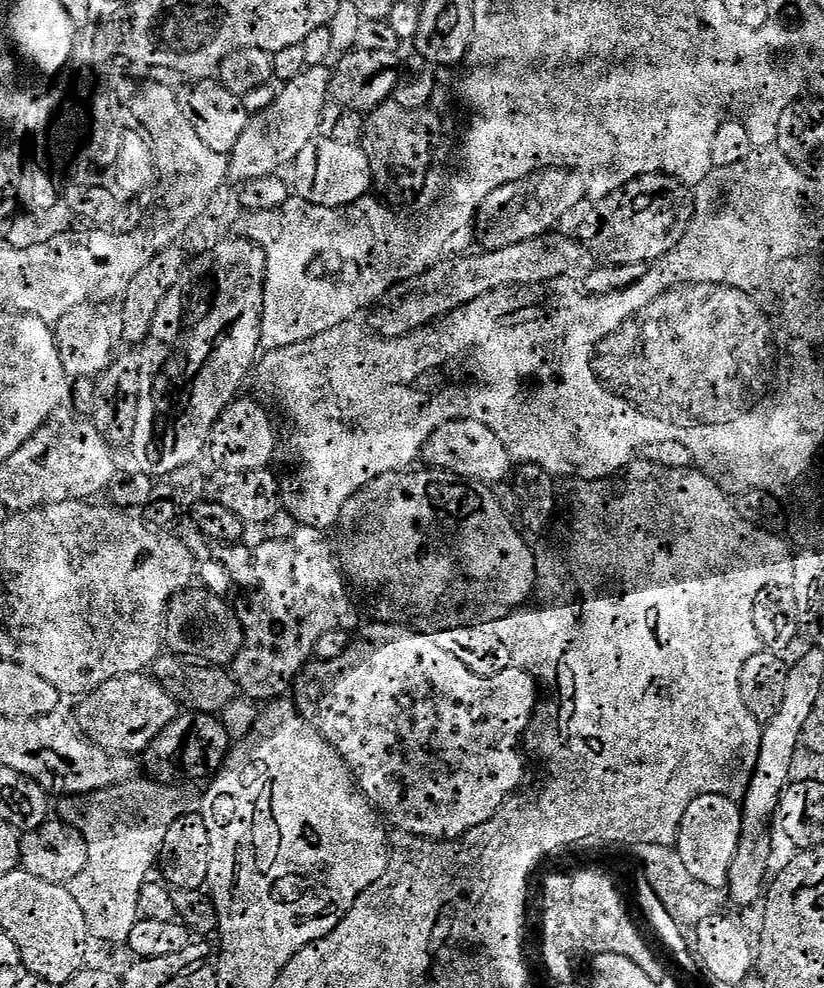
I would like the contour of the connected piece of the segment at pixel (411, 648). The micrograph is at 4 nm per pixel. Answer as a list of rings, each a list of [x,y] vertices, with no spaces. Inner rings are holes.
[[[371,622],[352,640],[352,645],[345,652],[337,654],[333,660],[320,660],[312,664],[296,680],[296,696],[294,703],[296,709],[342,754],[342,758],[356,776],[366,798],[372,803],[373,808],[393,829],[408,832],[411,836],[422,836],[426,840],[457,840],[465,836],[471,828],[482,826],[495,816],[500,807],[506,803],[508,797],[517,791],[516,788],[524,780],[525,753],[521,751],[525,732],[532,720],[532,714],[538,703],[538,681],[528,672],[523,672],[518,667],[502,670],[502,674],[493,676],[479,676],[474,670],[467,668],[454,654],[449,654],[438,646],[435,635],[409,628],[402,624],[389,624],[387,622]]]

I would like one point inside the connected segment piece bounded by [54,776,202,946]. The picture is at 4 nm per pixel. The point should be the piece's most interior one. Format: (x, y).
(122, 837)

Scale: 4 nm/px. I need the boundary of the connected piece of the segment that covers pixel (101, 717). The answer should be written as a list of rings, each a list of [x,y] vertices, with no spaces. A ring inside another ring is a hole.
[[[144,672],[112,678],[81,697],[78,704],[96,712],[84,724],[89,740],[117,755],[141,755],[163,728],[182,712],[181,705],[172,701],[171,694]]]

